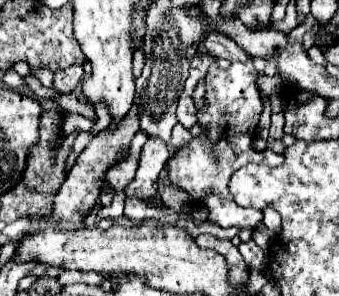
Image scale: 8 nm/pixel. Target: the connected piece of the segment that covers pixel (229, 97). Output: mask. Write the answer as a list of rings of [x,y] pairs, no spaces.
[[[251,56],[245,62],[233,60],[227,70],[221,70],[213,64],[205,76],[203,106],[197,110],[197,120],[205,130],[205,140],[193,138],[187,146],[179,148],[173,158],[167,160],[167,176],[171,184],[187,192],[195,204],[207,208],[209,220],[223,228],[237,226],[239,230],[253,230],[263,220],[261,210],[237,208],[227,188],[231,174],[249,162],[265,162],[277,166],[285,160],[283,154],[275,154],[271,150],[253,150],[255,130],[263,112],[263,100],[255,86],[255,78],[257,70],[253,66]]]

